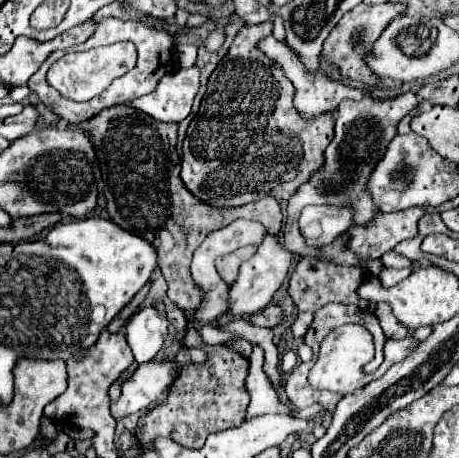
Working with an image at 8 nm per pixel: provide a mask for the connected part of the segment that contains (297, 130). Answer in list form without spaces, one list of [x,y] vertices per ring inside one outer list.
[[[268,21],[240,29],[228,55],[210,75],[200,111],[188,125],[182,145],[182,181],[208,205],[236,207],[266,195],[290,199],[298,185],[324,163],[322,153],[334,137],[334,113],[322,113],[312,121],[300,117],[294,107],[294,85],[274,61],[256,51],[260,37],[270,33]]]

